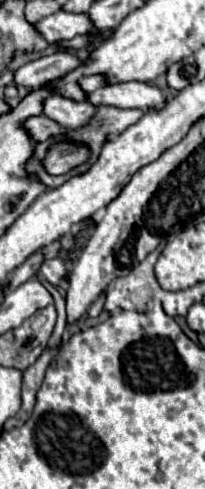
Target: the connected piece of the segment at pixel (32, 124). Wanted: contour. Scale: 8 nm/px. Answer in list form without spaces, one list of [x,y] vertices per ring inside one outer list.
[[[37,116],[37,118],[29,118],[25,122],[25,128],[29,128],[31,136],[37,140],[37,142],[45,142],[53,136],[59,136],[59,134],[67,134],[67,128],[59,126],[55,120],[47,118],[47,116]]]

